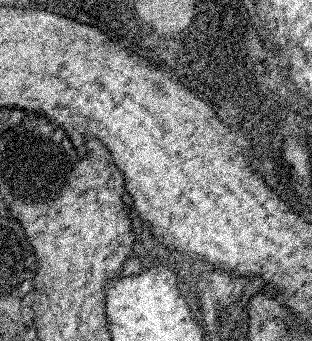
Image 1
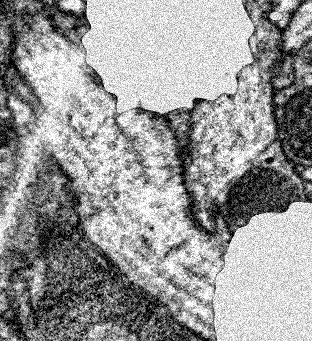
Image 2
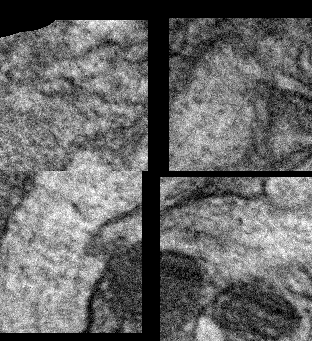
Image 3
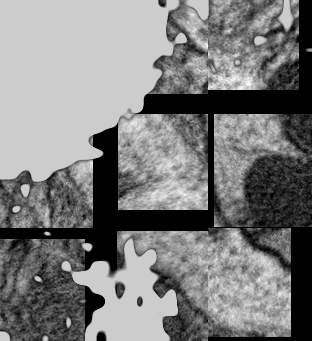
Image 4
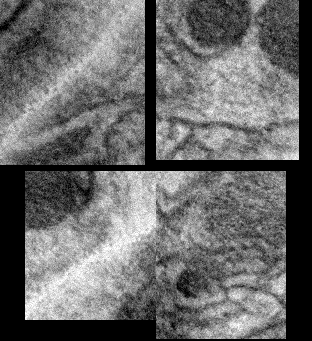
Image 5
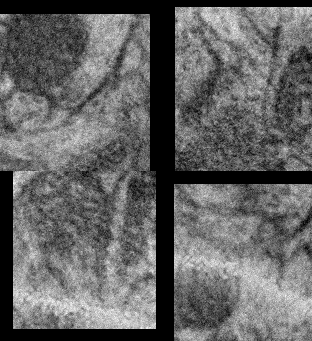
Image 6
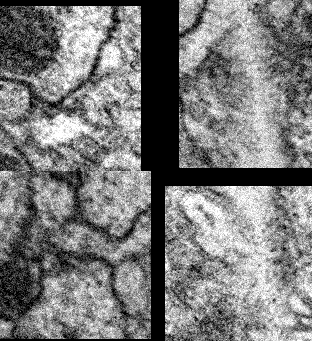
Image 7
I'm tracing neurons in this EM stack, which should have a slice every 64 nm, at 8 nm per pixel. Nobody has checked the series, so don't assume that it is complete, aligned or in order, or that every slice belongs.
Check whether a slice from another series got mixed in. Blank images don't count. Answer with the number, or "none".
none

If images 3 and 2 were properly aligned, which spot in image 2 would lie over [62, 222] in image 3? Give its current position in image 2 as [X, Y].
[186, 264]

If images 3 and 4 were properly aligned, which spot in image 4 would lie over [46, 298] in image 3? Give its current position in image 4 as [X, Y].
[235, 281]

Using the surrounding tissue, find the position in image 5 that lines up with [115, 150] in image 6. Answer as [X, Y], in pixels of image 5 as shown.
[139, 260]

